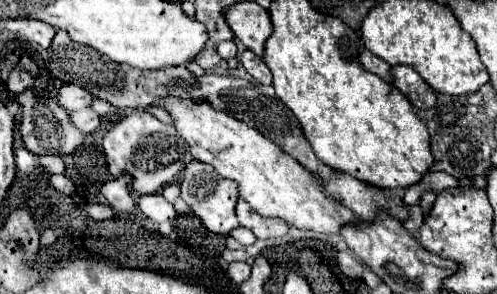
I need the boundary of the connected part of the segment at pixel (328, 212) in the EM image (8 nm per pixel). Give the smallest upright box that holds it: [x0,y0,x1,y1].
[162,97,358,233]

